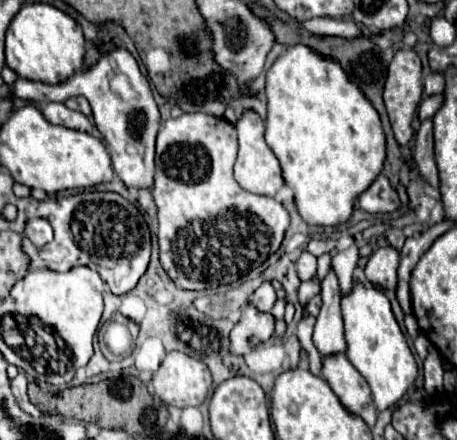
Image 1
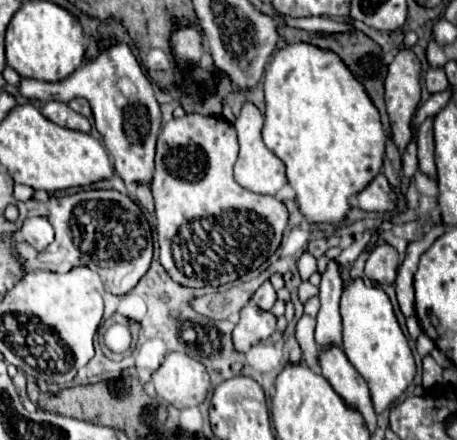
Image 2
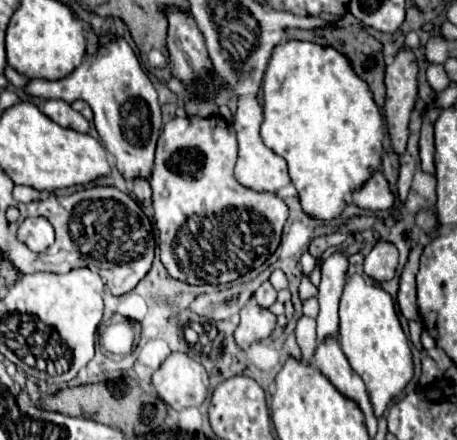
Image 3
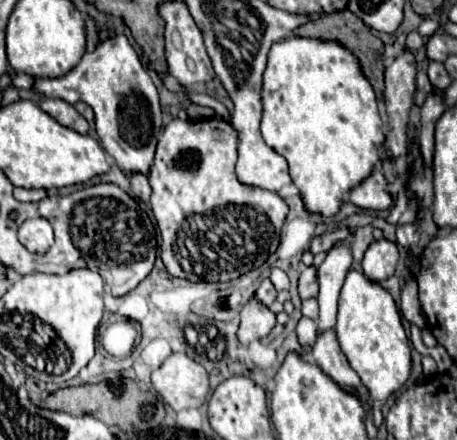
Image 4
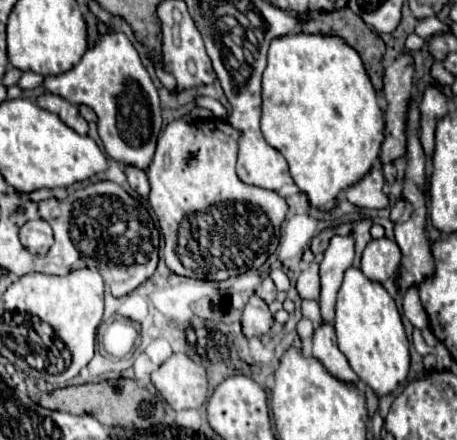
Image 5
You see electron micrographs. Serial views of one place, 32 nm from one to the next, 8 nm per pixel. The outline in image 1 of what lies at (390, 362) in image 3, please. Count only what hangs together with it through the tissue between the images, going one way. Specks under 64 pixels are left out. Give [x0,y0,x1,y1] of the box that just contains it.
[342,282,418,412]

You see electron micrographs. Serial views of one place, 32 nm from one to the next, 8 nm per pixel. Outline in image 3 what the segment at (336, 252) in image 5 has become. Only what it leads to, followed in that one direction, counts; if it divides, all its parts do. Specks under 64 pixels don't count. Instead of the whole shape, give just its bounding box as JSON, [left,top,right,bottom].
[318,252,350,340]

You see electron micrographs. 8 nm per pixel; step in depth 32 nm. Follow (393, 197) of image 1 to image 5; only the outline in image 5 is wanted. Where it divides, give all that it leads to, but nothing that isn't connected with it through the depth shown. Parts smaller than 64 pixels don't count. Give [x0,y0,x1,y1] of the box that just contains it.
[344,162,388,208]

